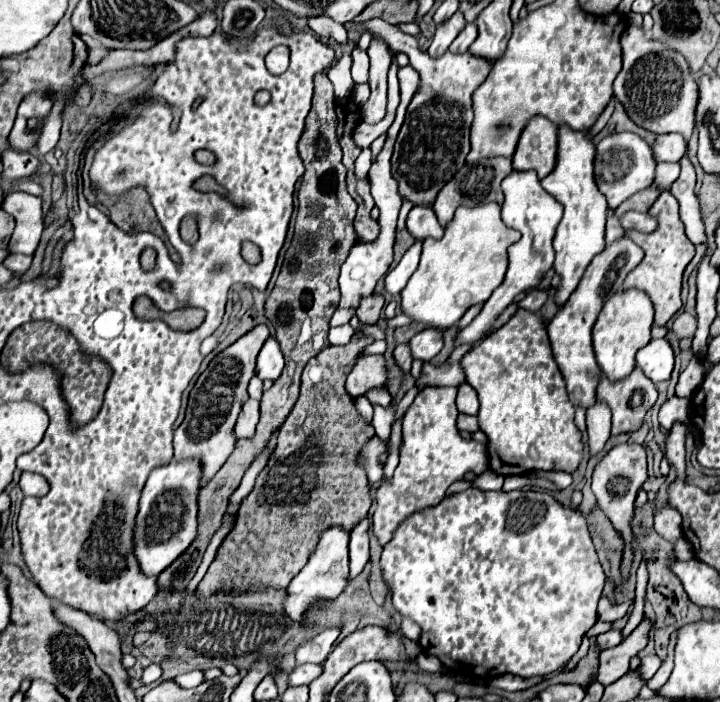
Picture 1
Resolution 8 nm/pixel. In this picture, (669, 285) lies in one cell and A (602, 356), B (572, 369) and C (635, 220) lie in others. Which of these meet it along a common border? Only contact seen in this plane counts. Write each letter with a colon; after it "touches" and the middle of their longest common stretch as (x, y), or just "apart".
A: touches (647, 297)
B: touches (638, 263)
C: touches (642, 231)

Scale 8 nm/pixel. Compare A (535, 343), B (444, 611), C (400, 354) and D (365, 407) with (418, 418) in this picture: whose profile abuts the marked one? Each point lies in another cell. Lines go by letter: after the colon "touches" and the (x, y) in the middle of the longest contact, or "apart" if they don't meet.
A: touches (487, 455)
B: touches (410, 515)
C: apart
D: apart

